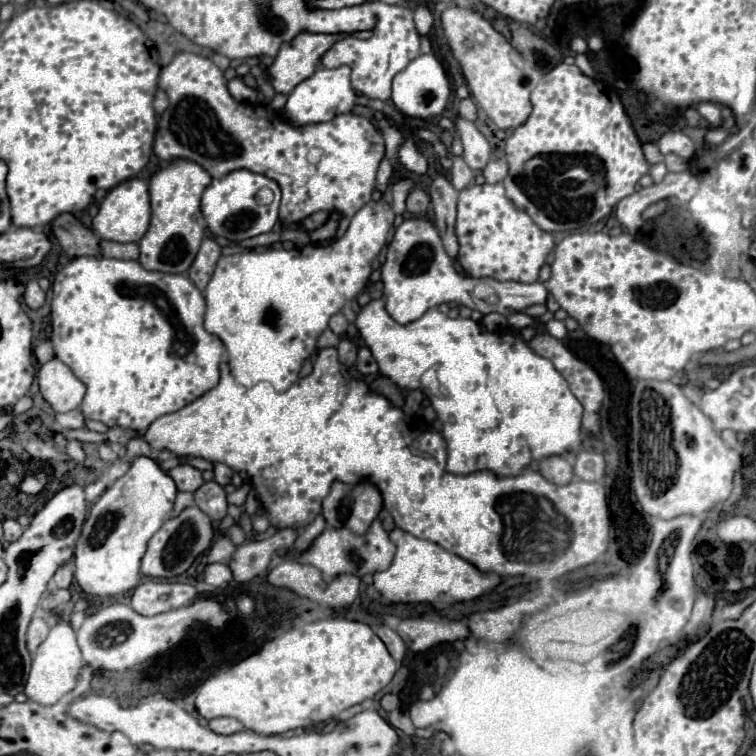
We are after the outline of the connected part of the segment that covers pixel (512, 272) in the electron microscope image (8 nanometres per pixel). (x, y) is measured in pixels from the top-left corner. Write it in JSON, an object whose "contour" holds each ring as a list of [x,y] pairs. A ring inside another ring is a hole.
{"contour":[[[502,183],[496,185],[470,185],[460,191],[458,197],[458,219],[456,219],[456,235],[460,243],[458,265],[470,277],[492,277],[496,281],[520,281],[520,283],[534,283],[538,281],[538,273],[546,263],[548,253],[554,249],[554,237],[542,231],[526,211],[518,209],[504,193]]]}

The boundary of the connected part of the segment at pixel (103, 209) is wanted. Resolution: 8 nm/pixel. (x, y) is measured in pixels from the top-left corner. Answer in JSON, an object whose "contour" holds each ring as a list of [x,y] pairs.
{"contour":[[[134,177],[128,179],[120,185],[116,185],[106,199],[102,201],[98,215],[92,219],[92,229],[96,231],[98,237],[108,239],[108,241],[118,241],[118,243],[138,243],[144,233],[148,231],[150,225],[150,195],[148,195],[148,183]]]}

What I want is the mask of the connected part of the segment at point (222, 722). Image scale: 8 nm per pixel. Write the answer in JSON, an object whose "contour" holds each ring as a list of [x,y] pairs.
{"contour":[[[230,717],[210,719],[210,721],[208,721],[208,727],[210,727],[214,733],[220,733],[220,735],[232,735],[232,733],[238,733],[238,731],[244,729],[244,725],[242,725],[238,719],[230,719]]]}

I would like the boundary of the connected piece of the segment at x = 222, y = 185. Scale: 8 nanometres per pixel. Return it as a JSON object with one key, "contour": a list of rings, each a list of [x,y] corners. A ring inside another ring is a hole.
{"contour":[[[236,169],[222,179],[214,179],[206,187],[202,195],[202,215],[208,229],[216,237],[226,237],[230,241],[250,239],[272,231],[272,227],[278,223],[280,195],[280,185],[274,179],[248,169]]]}

